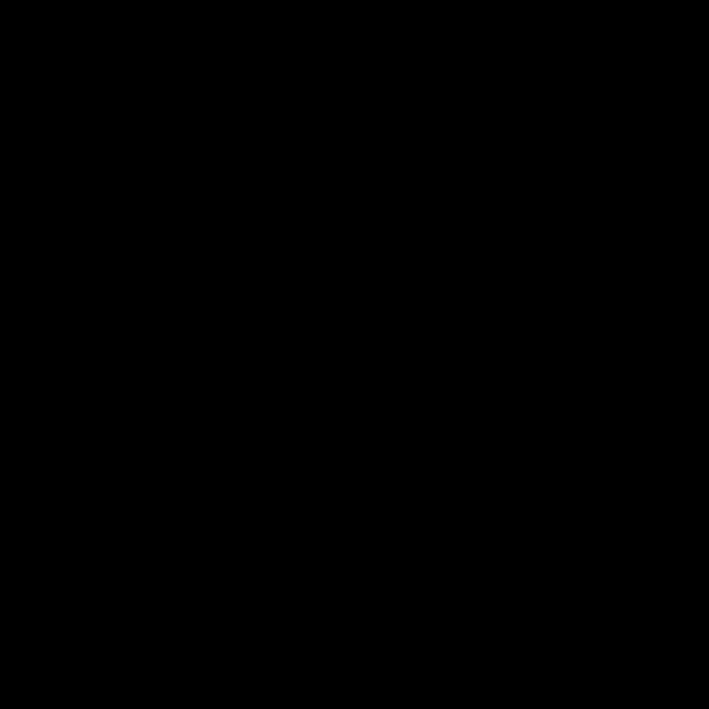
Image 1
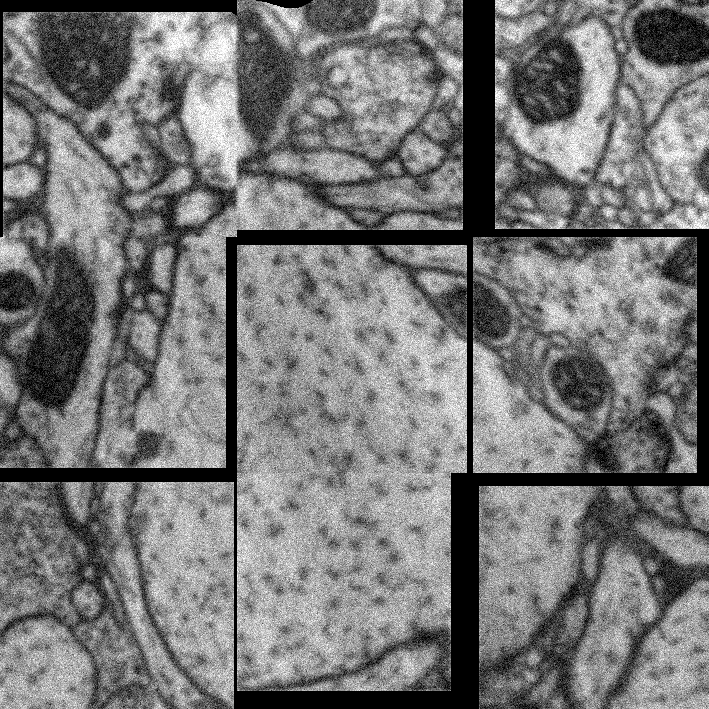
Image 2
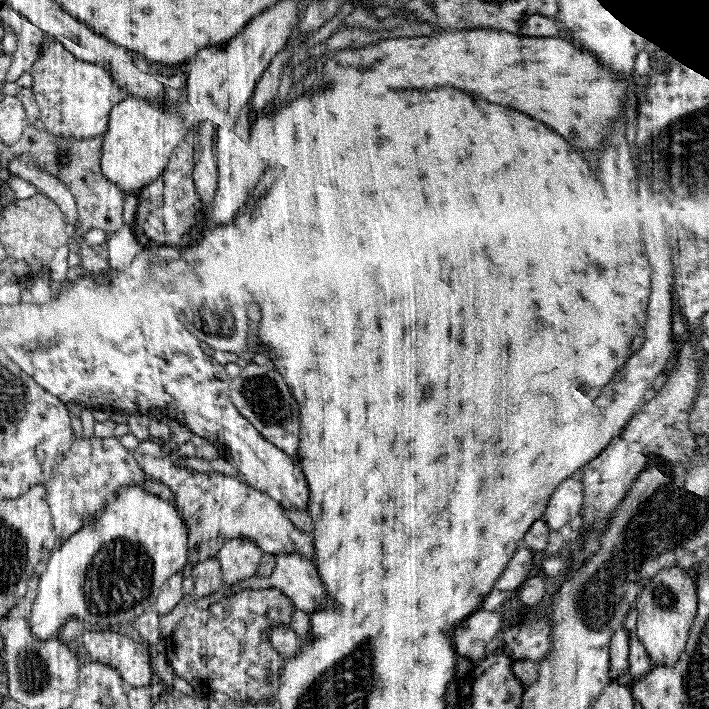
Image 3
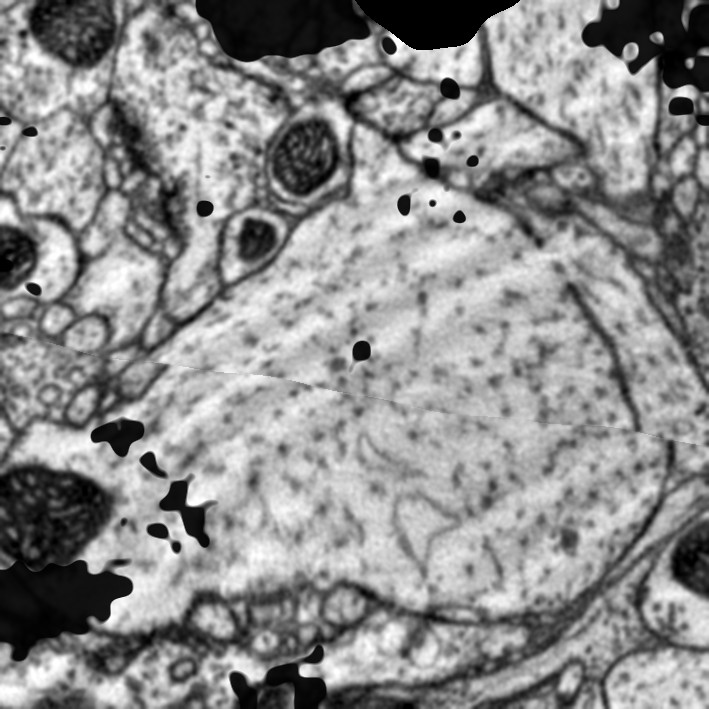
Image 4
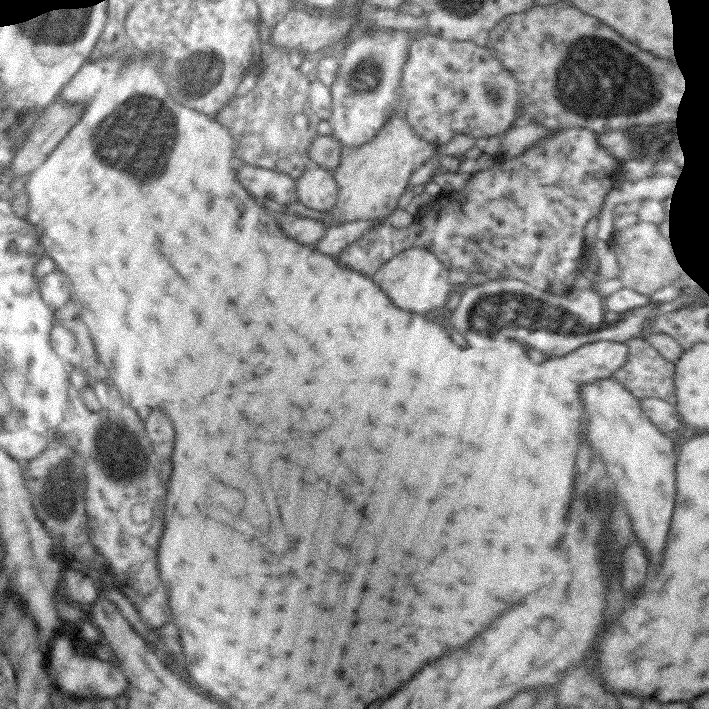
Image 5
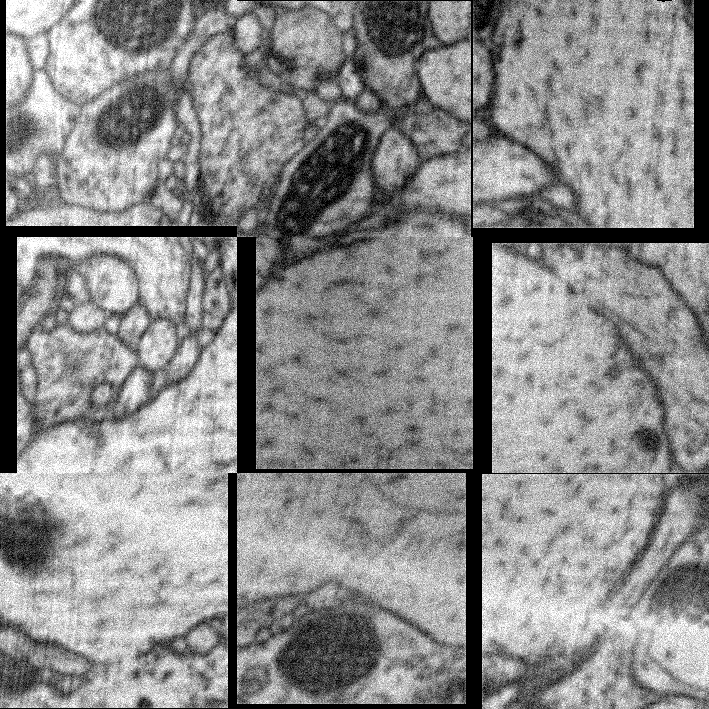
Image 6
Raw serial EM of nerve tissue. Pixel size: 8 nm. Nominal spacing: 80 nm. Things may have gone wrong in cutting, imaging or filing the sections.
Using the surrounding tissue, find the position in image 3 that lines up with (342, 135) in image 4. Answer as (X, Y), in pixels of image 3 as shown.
(173, 265)

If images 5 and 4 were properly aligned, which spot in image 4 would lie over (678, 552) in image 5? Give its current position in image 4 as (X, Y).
(555, 122)

